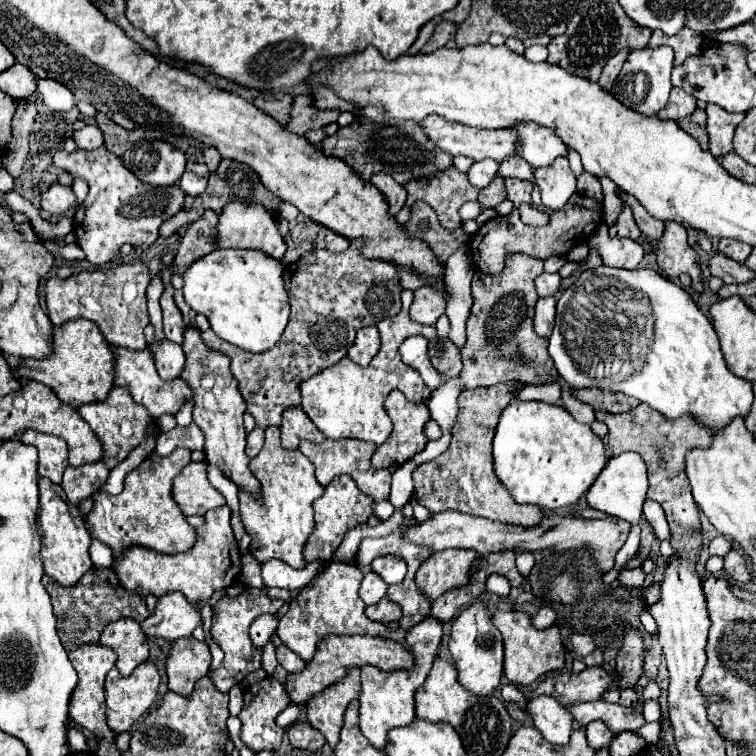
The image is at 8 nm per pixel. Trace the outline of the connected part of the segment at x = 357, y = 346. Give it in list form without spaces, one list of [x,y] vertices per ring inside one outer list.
[[[364,327],[358,331],[354,345],[348,349],[348,357],[358,365],[368,365],[380,349],[380,337],[376,327]]]

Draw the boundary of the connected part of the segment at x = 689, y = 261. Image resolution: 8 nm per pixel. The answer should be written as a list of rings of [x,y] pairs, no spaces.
[[[666,221],[666,229],[658,239],[646,239],[650,249],[656,253],[658,267],[666,275],[680,275],[688,273],[692,277],[692,287],[702,291],[700,283],[700,267],[696,261],[694,249],[686,241],[686,229],[682,223]]]

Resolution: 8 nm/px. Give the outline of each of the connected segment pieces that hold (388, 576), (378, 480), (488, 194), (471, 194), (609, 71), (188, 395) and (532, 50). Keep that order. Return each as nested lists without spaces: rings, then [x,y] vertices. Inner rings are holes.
[[[392,555],[384,559],[376,559],[376,563],[372,563],[372,571],[376,571],[388,585],[398,585],[406,577],[406,563],[404,559]]]
[[[326,439],[324,443],[316,445],[312,441],[302,441],[298,447],[316,467],[316,479],[320,481],[322,487],[326,487],[334,475],[352,475],[352,479],[356,481],[356,485],[370,495],[374,501],[382,501],[388,499],[390,495],[390,471],[388,469],[376,469],[370,461],[372,453],[376,451],[376,445],[370,441],[358,441],[358,439]]]
[[[496,177],[496,181],[492,181],[488,185],[488,189],[482,189],[482,197],[480,197],[480,205],[482,207],[496,207],[498,203],[502,203],[504,199],[500,199],[500,191],[504,189],[504,179]]]
[[[454,165],[448,167],[448,169],[444,169],[444,171],[440,171],[438,175],[428,177],[428,179],[424,179],[424,177],[422,177],[422,179],[412,179],[412,181],[408,181],[404,187],[406,187],[406,191],[408,191],[408,199],[406,199],[406,205],[402,207],[402,211],[396,215],[396,221],[398,221],[398,223],[404,225],[404,223],[408,221],[410,207],[412,207],[416,201],[426,201],[426,203],[436,211],[440,225],[442,225],[442,227],[448,227],[448,229],[460,227],[462,221],[460,221],[460,217],[458,217],[458,209],[460,209],[466,201],[476,201],[476,199],[478,199],[478,193],[480,193],[480,189],[476,189],[476,187],[472,187],[472,185],[468,183],[466,173],[456,171]]]
[[[624,47],[624,49],[620,49],[612,59],[608,59],[608,63],[606,63],[606,65],[604,65],[604,69],[602,69],[600,81],[598,81],[598,85],[600,85],[602,89],[610,91],[612,81],[618,77],[618,73],[620,73],[620,69],[622,69],[622,63],[626,61],[628,53],[630,53],[630,49],[628,49],[628,47]]]
[[[114,347],[116,351],[116,377],[114,377],[114,383],[120,385],[120,387],[128,387],[132,399],[138,403],[138,405],[144,405],[150,415],[154,419],[158,419],[160,415],[176,415],[182,405],[194,397],[194,389],[182,379],[172,379],[172,381],[164,381],[156,367],[154,367],[154,359],[152,359],[152,353],[148,349],[144,351],[130,351],[130,349],[124,349],[124,347]]]
[[[528,47],[526,51],[524,51],[524,57],[528,59],[528,61],[546,61],[546,57],[548,57],[548,49],[546,47]]]

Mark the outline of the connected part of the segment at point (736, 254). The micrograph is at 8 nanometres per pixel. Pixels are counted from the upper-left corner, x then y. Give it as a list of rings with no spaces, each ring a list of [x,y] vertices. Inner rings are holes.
[[[720,239],[718,249],[720,249],[724,255],[736,259],[738,263],[744,263],[746,257],[748,257],[750,251],[752,251],[752,247],[750,247],[748,243],[742,243],[742,241],[736,241],[736,239]]]

